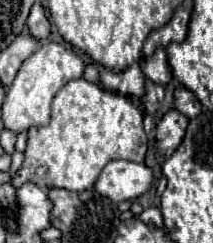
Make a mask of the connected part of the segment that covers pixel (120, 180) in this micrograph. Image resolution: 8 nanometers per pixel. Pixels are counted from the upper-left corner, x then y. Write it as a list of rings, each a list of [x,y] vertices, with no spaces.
[[[112,160],[104,166],[94,188],[106,198],[112,198],[112,202],[122,202],[136,200],[146,190],[150,190],[152,182],[154,174],[152,168],[148,168],[146,164],[130,160]]]

